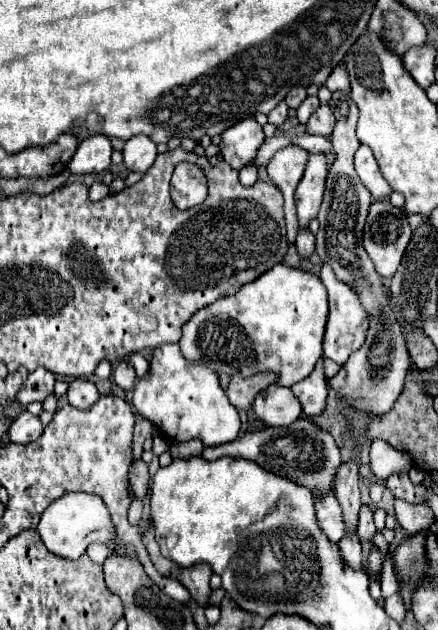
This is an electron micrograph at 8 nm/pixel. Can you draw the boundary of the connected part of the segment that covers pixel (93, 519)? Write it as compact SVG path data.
M68 492L62 498L54 500L42 514L42 522L38 524L38 534L44 542L44 546L54 552L56 556L62 556L66 560L78 560L86 548L94 542L110 544L116 546L118 552L118 542L114 542L114 524L110 520L110 512L96 494L86 494L86 492Z

